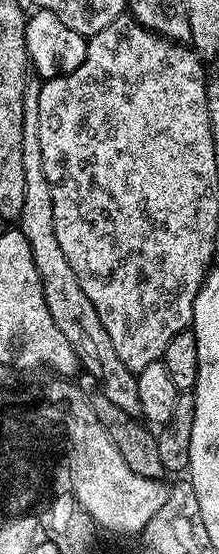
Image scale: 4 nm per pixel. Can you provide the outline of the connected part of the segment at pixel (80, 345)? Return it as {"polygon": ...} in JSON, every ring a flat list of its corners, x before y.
{"polygon":[[30,79,25,84,23,101,23,211,19,218,21,234,31,243,31,255,35,259,35,267,39,271,39,279,43,287,43,299,47,299,47,311,59,319,63,335,73,344,73,350,81,358,84,372,89,372,97,380,96,388,119,411,135,418,141,417,139,407,139,383,137,374,132,373,119,359,115,347,103,331,103,323,99,323,99,315,95,315,95,307,91,307,91,299,83,295,83,287,79,287,79,279,75,279,75,271,71,271,71,263,67,263,67,255,63,255,63,247,59,247,59,239,55,239,55,211,51,203,51,187,47,183,47,175,43,171,43,155,39,151,37,138,37,112,39,111,39,91,42,82]]}

